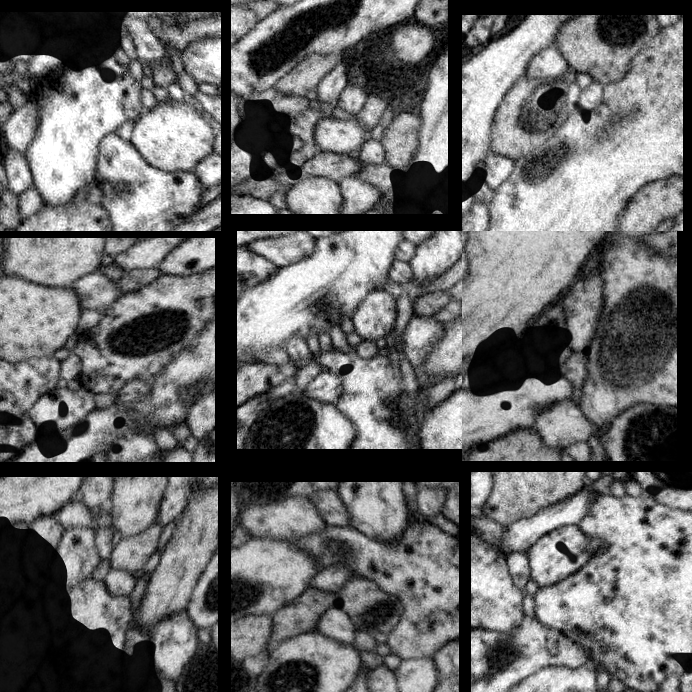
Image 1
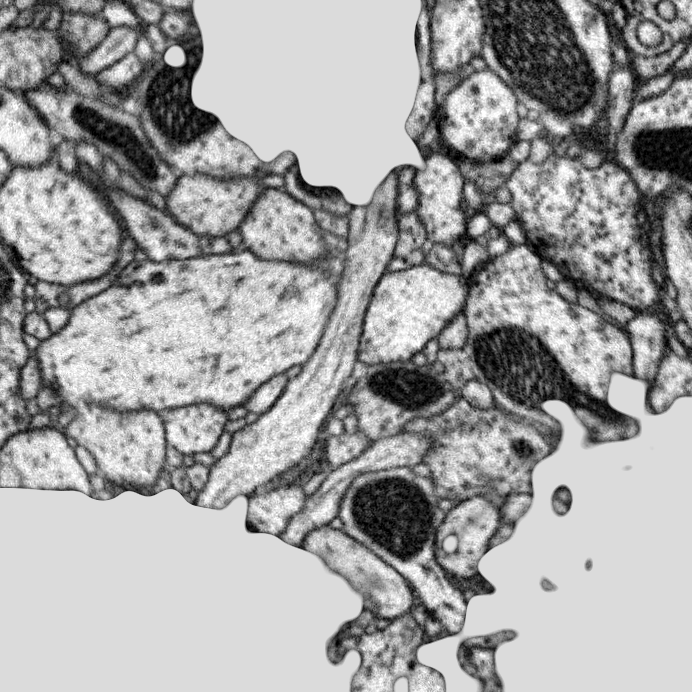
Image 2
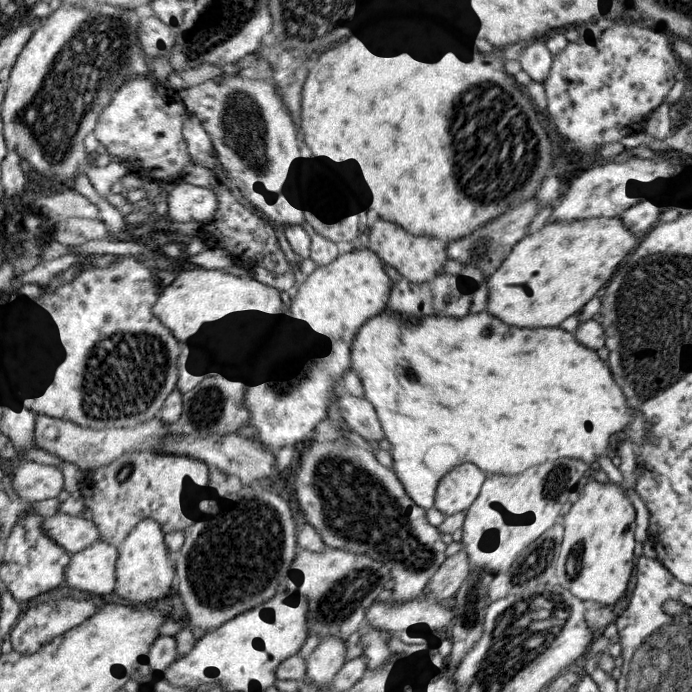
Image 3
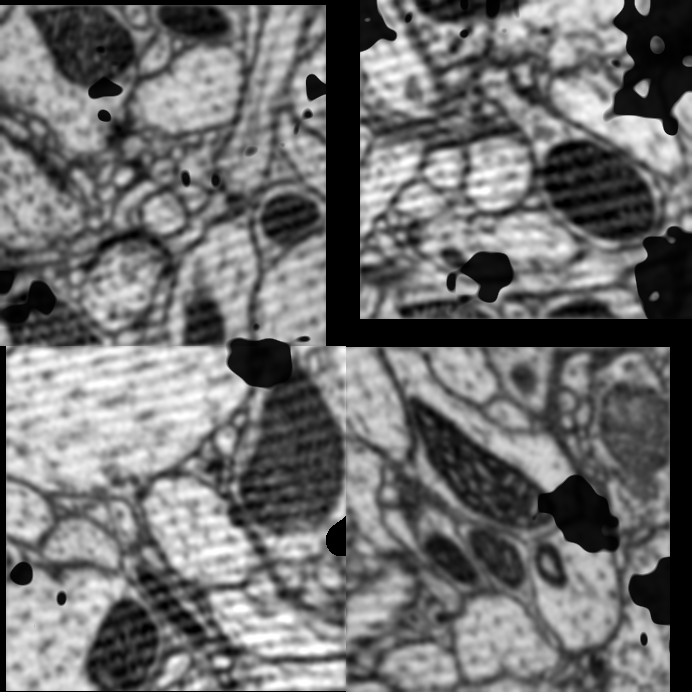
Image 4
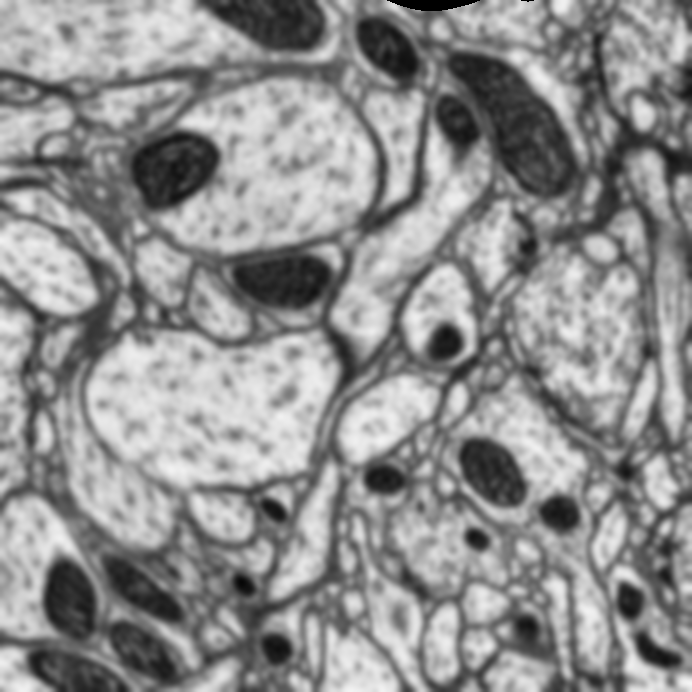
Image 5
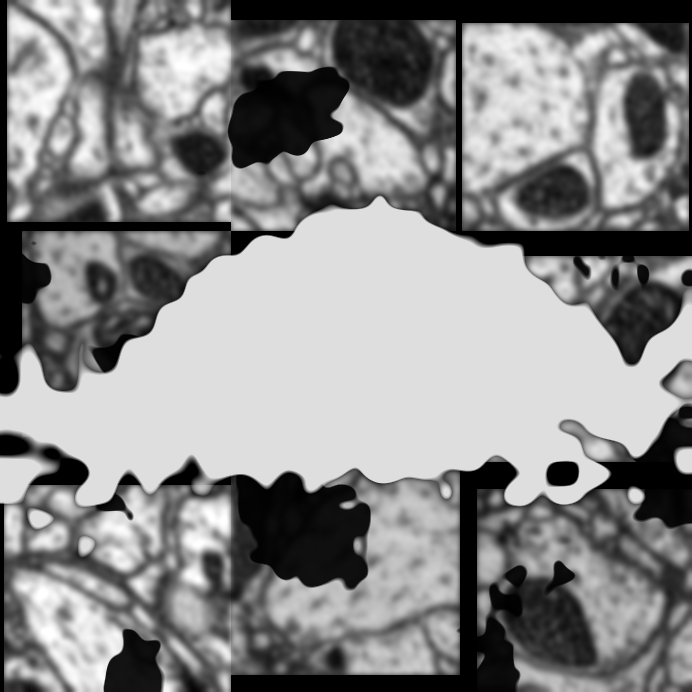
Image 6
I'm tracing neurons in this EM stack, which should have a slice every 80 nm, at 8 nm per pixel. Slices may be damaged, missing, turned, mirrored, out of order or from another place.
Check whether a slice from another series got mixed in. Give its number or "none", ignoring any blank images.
1

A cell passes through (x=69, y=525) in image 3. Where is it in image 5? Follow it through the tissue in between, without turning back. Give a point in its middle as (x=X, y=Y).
(x=479, y=605)

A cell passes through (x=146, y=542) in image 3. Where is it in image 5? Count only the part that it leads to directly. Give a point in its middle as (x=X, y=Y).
(x=439, y=660)

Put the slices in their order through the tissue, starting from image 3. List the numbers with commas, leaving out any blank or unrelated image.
3, 6, 4, 2, 5

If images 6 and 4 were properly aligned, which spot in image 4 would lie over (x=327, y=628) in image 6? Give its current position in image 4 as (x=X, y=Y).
(x=552, y=683)

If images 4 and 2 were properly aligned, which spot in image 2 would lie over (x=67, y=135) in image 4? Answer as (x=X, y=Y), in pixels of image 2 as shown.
(x=528, y=273)

